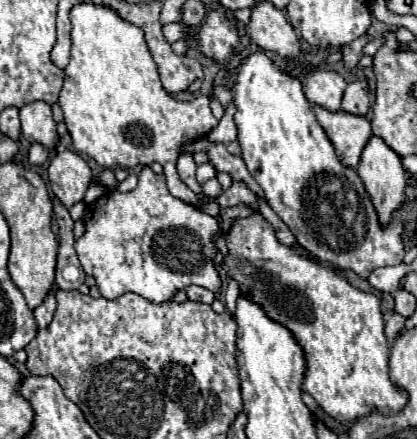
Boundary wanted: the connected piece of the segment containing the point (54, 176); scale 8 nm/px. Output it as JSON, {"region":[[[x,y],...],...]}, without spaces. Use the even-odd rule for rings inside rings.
{"region":[[[60,150],[48,167],[48,178],[52,193],[66,208],[84,200],[90,186],[92,172],[82,156],[70,150]]]}

